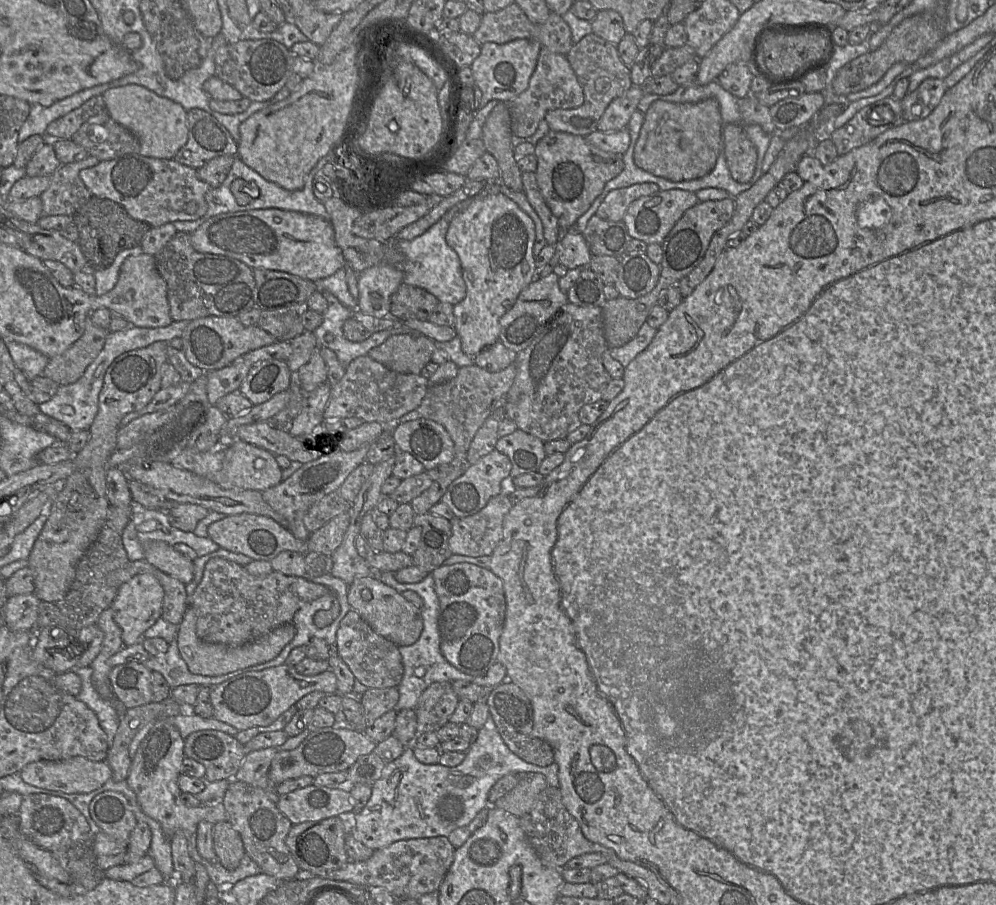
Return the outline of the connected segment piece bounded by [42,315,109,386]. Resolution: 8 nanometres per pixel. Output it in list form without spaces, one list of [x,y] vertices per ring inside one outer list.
[[[88,315],[83,335],[64,353],[49,359],[42,376],[61,386],[75,382],[101,352],[108,333],[108,329],[96,326]]]

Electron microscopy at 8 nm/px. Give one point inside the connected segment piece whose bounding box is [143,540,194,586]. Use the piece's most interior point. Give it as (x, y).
(163, 556)

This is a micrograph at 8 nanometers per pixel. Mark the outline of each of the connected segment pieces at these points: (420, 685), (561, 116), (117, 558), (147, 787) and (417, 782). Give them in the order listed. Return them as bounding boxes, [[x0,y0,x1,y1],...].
[[372,570,474,711],[544,33,633,136],[35,503,132,645],[127,720,228,842],[347,716,559,851]]

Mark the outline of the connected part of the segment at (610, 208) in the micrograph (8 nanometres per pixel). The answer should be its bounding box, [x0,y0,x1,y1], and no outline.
[595,183,661,221]

